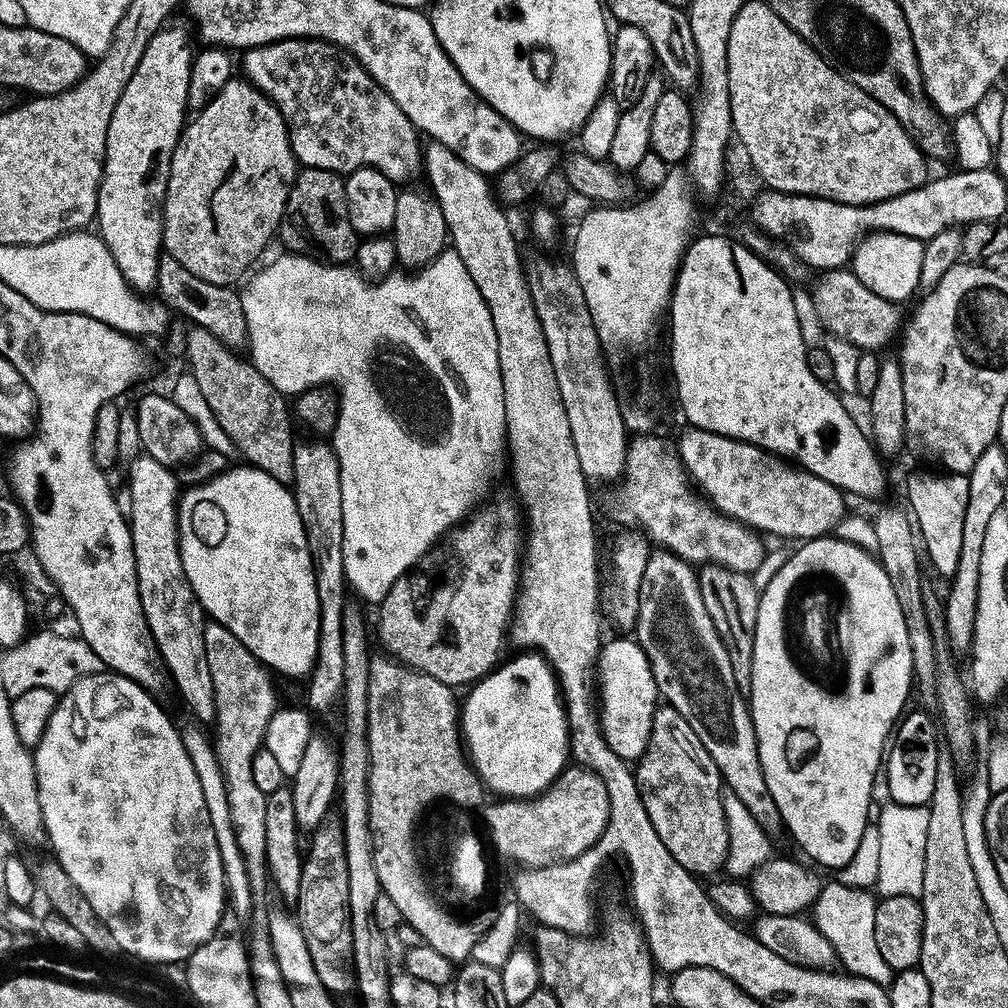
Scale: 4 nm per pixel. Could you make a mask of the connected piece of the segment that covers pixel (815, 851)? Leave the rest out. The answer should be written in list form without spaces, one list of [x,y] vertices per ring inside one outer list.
[[[833,534],[803,541],[797,548],[800,549],[789,555],[782,570],[778,570],[778,574],[770,578],[770,586],[766,586],[760,592],[758,618],[754,630],[750,711],[756,731],[758,754],[762,762],[762,774],[766,778],[766,786],[770,786],[770,794],[774,794],[774,806],[778,806],[783,827],[786,832],[788,828],[789,834],[796,839],[797,846],[804,848],[805,854],[809,856],[807,859],[813,865],[821,864],[816,866],[837,870],[851,862],[863,831],[870,825],[868,807],[872,804],[872,787],[876,784],[876,771],[879,768],[881,771],[882,761],[886,756],[886,745],[898,721],[909,707],[908,695],[912,696],[914,692],[910,635],[906,630],[901,603],[894,594],[893,583],[890,582],[889,575],[879,559],[869,549],[840,540]]]

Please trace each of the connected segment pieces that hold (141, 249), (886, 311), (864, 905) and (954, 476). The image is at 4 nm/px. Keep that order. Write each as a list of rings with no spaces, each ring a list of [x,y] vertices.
[[[169,23],[159,28],[150,38],[138,70],[126,82],[114,114],[110,114],[110,126],[106,130],[106,154],[104,155],[104,177],[100,180],[98,206],[96,207],[95,227],[98,235],[110,250],[118,270],[124,275],[129,288],[137,294],[155,293],[158,266],[162,262],[162,245],[164,242],[164,199],[170,178],[170,162],[184,131],[186,115],[189,111],[188,91],[192,77],[194,52],[191,52],[192,40],[180,24]]]
[[[847,267],[821,271],[820,281],[812,288],[812,308],[829,337],[837,336],[861,350],[880,350],[900,328],[900,312],[893,301],[866,290]]]
[[[837,882],[825,883],[820,890],[820,896],[810,909],[811,919],[816,928],[833,944],[833,948],[839,958],[841,965],[853,976],[861,976],[875,984],[885,986],[891,985],[894,979],[894,971],[886,964],[882,958],[881,951],[878,950],[877,939],[874,938],[874,914],[877,906],[877,897],[872,897],[873,893],[867,888],[855,888]]]
[[[947,470],[932,471],[936,472],[909,474],[907,507],[918,525],[923,551],[928,551],[928,560],[936,567],[935,575],[951,578],[958,570],[959,554],[962,553],[963,520],[966,518],[970,486],[967,475]]]

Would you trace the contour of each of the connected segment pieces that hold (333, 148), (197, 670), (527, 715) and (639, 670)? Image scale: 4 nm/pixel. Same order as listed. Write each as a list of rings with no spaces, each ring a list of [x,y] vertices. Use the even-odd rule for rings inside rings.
[[[275,40],[261,48],[250,48],[243,53],[244,72],[248,83],[264,93],[288,123],[288,137],[297,161],[306,168],[325,168],[347,174],[359,168],[373,168],[393,182],[401,182],[422,164],[421,133],[402,114],[398,102],[372,80],[372,75],[357,60],[325,40]]]
[[[141,454],[131,461],[128,472],[128,496],[132,499],[132,516],[128,520],[128,529],[132,532],[134,542],[134,558],[136,559],[136,577],[138,578],[138,594],[142,602],[142,610],[146,622],[150,626],[150,634],[164,661],[165,669],[171,683],[176,683],[176,692],[184,699],[184,704],[192,708],[192,712],[201,725],[208,726],[215,721],[216,703],[214,702],[214,678],[210,674],[210,666],[206,666],[206,638],[204,626],[206,613],[198,602],[186,574],[182,570],[180,557],[180,526],[178,523],[178,476],[169,465],[158,462],[146,454]]]
[[[532,650],[516,655],[520,656],[514,657],[513,660],[505,659],[499,667],[471,685],[470,691],[472,693],[465,700],[462,700],[462,707],[458,712],[458,727],[472,769],[480,777],[480,783],[484,785],[489,793],[497,792],[495,795],[500,798],[535,798],[556,781],[569,763],[568,716],[565,712],[565,703],[562,699],[561,686],[558,683],[557,675],[553,672],[551,665],[545,660],[544,656]]]
[[[616,638],[601,647],[597,665],[598,686],[602,688],[600,702],[601,728],[613,752],[627,762],[639,761],[649,744],[653,714],[660,700],[659,688],[653,676],[649,658],[639,643],[628,638]]]

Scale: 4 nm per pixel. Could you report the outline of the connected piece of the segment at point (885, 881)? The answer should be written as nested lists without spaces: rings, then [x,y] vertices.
[[[888,802],[874,825],[879,835],[879,869],[875,891],[879,891],[881,897],[908,895],[918,898],[925,870],[928,808],[925,805]]]

